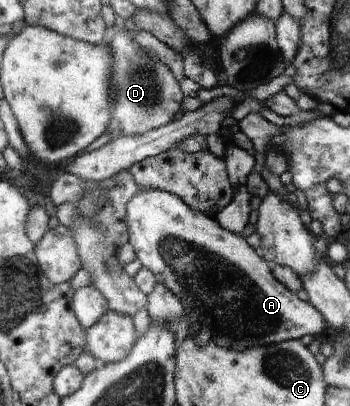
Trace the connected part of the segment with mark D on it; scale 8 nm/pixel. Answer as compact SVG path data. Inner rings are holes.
M115 26L111 42L115 58L113 71L113 116L110 131L114 137L144 135L171 123L172 116L182 108L182 90L172 78L172 72L151 52L135 42L135 34Z

